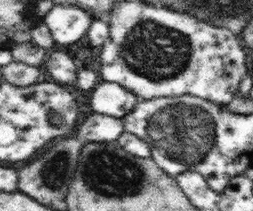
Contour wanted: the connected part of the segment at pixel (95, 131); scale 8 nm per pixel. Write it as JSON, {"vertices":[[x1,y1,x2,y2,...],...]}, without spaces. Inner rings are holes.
{"vertices":[[92,111,90,117,82,121,82,125,76,127,75,137,81,138,83,142,98,143,98,141,114,141,124,133,121,118,106,116]]}

